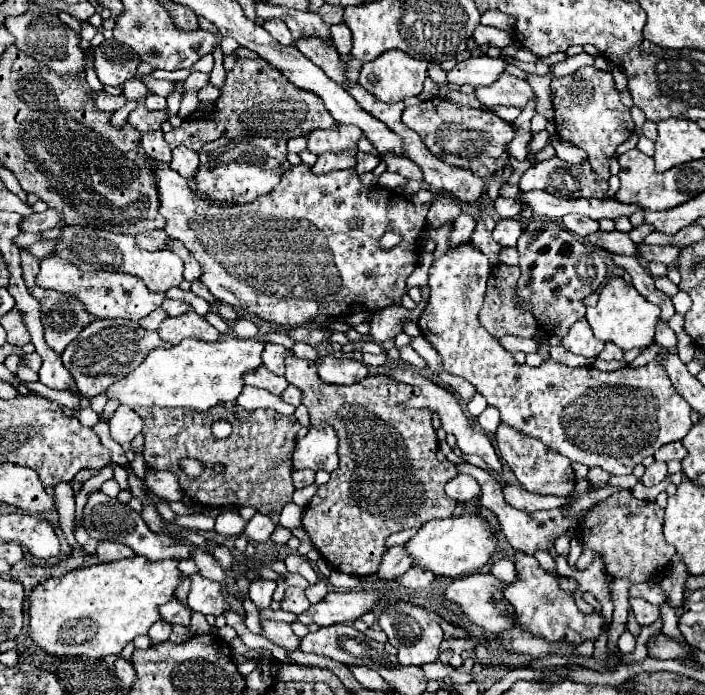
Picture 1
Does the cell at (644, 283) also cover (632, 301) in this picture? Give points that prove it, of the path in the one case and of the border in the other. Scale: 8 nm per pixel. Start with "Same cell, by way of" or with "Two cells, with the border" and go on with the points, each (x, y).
Two cells, with the border (631, 283), (644, 298), (660, 307), (661, 312), (657, 322)

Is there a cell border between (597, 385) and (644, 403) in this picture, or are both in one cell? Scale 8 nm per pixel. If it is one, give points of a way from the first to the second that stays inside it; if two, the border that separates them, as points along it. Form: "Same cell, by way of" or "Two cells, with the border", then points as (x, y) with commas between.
Same cell, by way of (620, 390)

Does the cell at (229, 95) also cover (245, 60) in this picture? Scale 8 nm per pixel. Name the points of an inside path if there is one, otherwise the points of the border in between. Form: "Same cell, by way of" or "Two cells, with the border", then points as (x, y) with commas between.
Same cell, by way of (237, 68)

